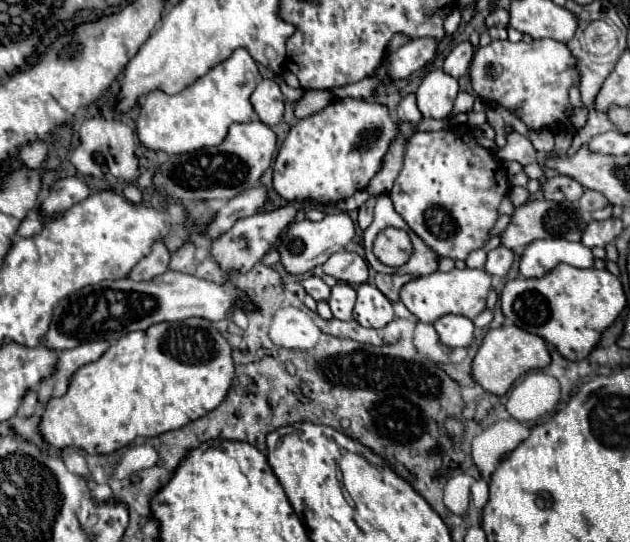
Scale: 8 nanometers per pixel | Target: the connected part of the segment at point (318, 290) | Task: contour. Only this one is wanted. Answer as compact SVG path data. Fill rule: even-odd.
M305 277L303 281L301 281L301 285L305 287L305 291L315 299L315 301L319 301L319 299L327 299L329 297L329 293L331 293L331 289L325 285L325 281L321 279L321 277Z

